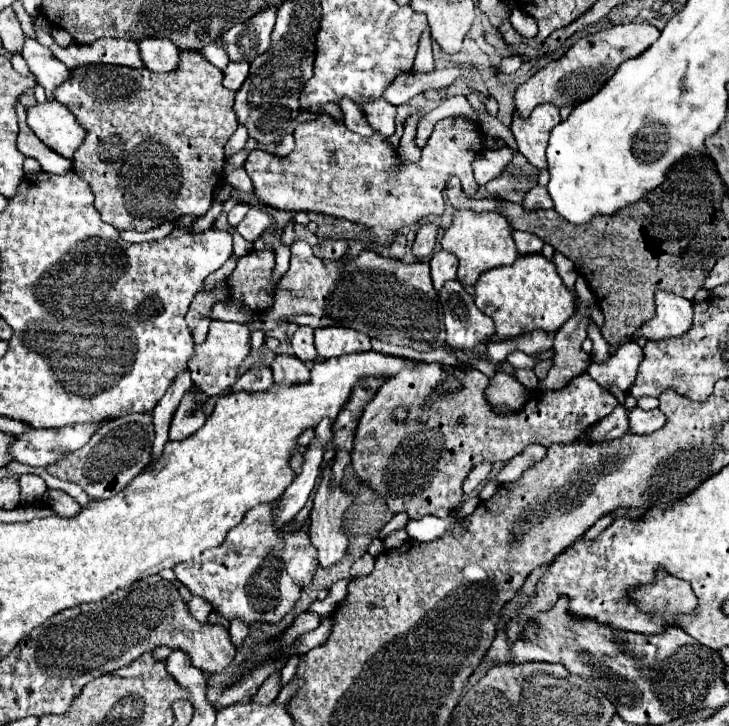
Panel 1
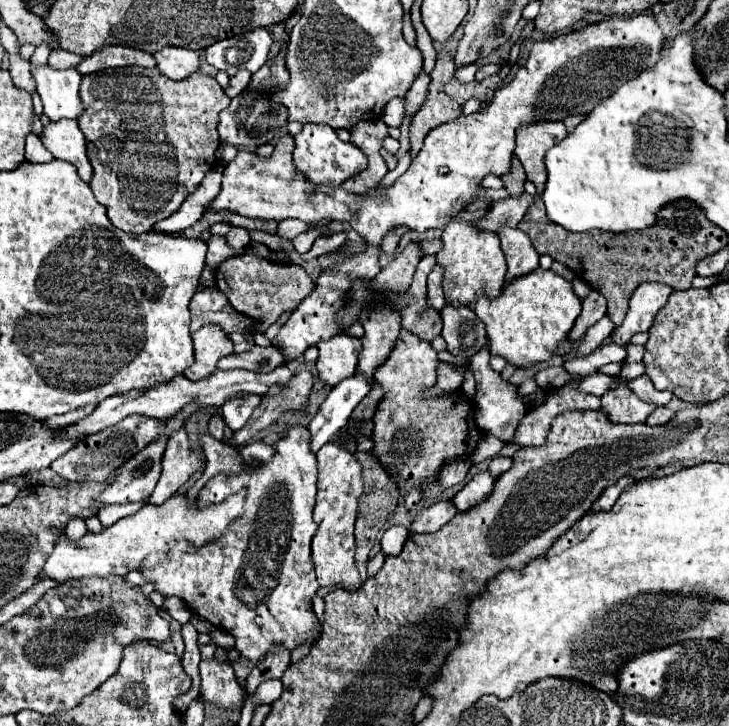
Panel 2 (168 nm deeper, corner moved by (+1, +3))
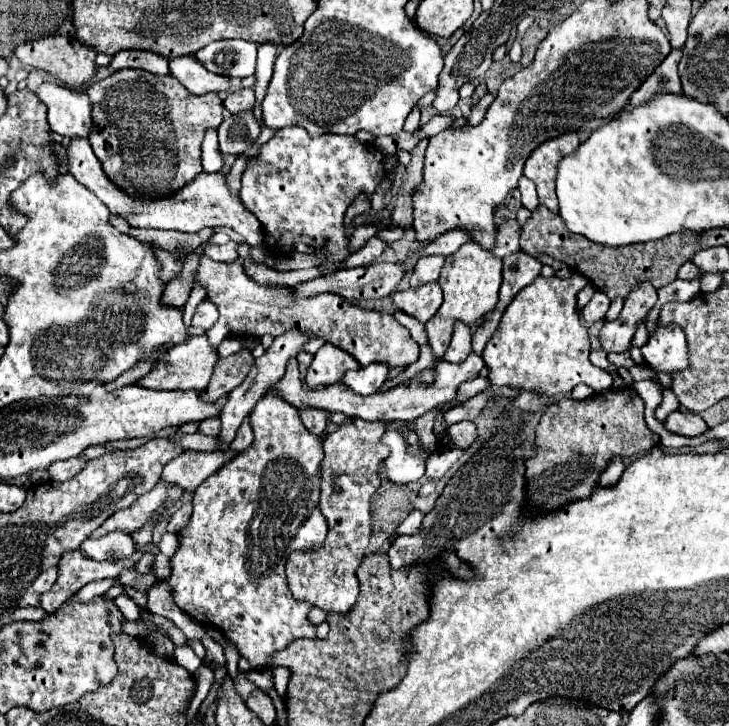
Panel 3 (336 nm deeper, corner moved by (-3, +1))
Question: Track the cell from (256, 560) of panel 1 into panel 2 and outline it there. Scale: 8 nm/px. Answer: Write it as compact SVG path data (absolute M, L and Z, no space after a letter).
M291 425L273 445L275 455L269 459L269 463L263 463L251 471L241 471L237 475L213 475L199 491L197 507L207 507L217 501L217 493L213 495L211 489L221 489L219 501L239 491L247 491L245 515L239 521L231 523L223 531L223 537L199 549L195 549L191 543L185 543L185 551L151 553L143 559L143 565L139 567L139 573L147 579L147 583L155 585L155 591L179 597L195 615L207 619L219 629L229 631L235 637L235 649L241 657L249 661L261 661L275 645L293 651L303 643L315 641L317 637L317 619L311 611L311 599L319 587L311 561L311 539L317 533L317 523L313 521L313 505L317 493L317 457L311 453L309 443L309 429L301 425Z

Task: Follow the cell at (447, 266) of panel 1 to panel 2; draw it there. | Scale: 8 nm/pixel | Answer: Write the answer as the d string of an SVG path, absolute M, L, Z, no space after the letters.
M435 265L435 269L427 277L427 303L435 311L441 311L441 307L445 305L445 297L443 297L443 289L441 289L441 277L443 277L441 265Z

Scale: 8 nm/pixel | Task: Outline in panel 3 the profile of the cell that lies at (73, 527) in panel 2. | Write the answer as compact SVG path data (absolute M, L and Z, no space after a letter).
M79 549L69 551L59 561L59 575L57 575L55 587L51 587L49 591L45 591L41 595L41 607L47 613L53 613L61 607L63 601L67 601L83 585L87 585L95 579L117 577L117 575L121 575L123 567L132 567L140 559L141 555L134 553L130 558L118 560L117 563L109 563L109 561L87 559Z

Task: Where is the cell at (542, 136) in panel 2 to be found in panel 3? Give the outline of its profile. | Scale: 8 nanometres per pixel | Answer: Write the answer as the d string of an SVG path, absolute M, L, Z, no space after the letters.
M575 131L563 133L555 139L541 143L533 155L525 161L525 175L537 185L539 203L547 205L547 209L557 211L555 197L555 171L557 163L563 155L569 155L579 147L579 137Z

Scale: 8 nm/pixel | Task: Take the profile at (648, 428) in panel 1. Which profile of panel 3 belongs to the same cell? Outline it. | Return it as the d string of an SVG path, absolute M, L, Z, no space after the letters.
M673 411L665 421L663 421L665 429L671 431L671 433L677 433L677 435L685 435L685 437L697 437L701 433L707 431L707 425L705 421L695 415L695 413L689 413L689 411Z

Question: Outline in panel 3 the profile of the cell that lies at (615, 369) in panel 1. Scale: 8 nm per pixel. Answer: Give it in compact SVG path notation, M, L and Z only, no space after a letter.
M675 325L657 327L657 333L641 347L641 353L651 367L663 373L675 373L689 363L683 329Z

